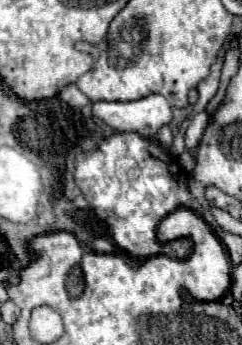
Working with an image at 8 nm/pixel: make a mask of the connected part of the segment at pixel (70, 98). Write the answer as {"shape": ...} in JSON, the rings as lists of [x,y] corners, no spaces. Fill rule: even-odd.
{"shape":[[[75,83],[63,87],[61,93],[59,93],[59,97],[61,97],[67,105],[71,105],[71,107],[75,107],[75,109],[81,109],[81,107],[85,107],[85,105],[89,103],[89,97],[87,97],[83,91],[79,91],[79,87],[77,87]]]}

